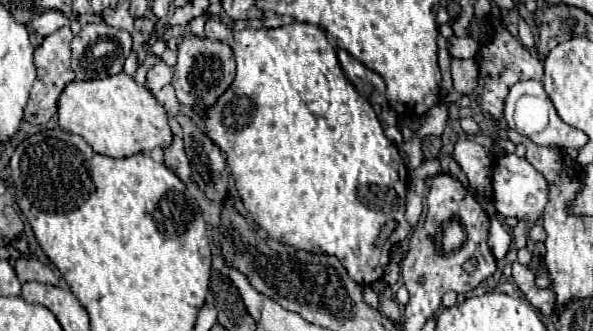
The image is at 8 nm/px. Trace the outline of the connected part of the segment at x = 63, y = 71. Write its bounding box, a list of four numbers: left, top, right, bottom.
[25,28,75,124]

